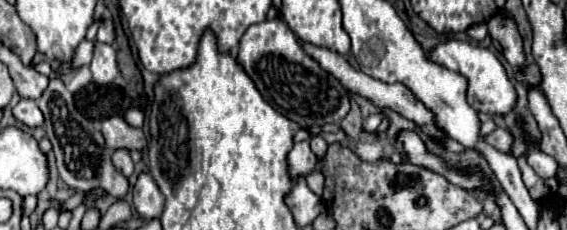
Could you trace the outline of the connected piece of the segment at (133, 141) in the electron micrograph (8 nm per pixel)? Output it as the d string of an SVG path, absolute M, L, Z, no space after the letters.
M109 117L103 121L103 137L109 149L145 149L145 133L129 127L121 117Z

